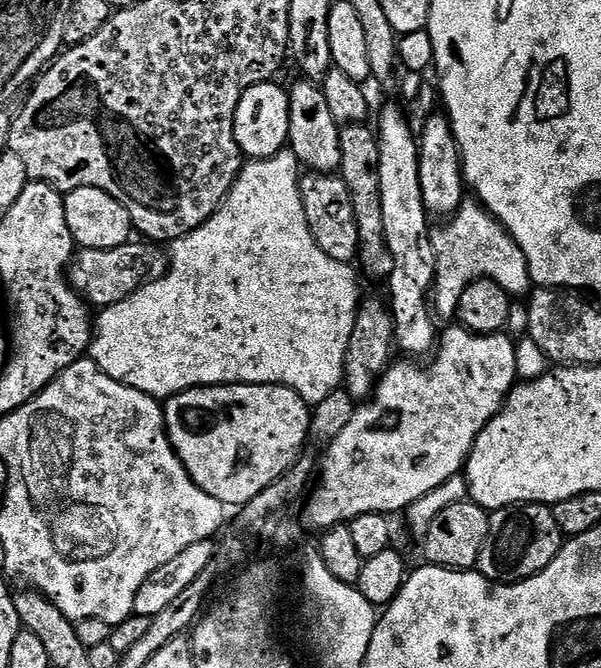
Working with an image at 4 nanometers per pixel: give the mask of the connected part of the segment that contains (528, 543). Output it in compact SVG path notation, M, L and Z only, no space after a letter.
M526 504L517 507L509 516L512 517L505 522L504 529L500 532L500 537L498 537L498 532L494 540L494 548L496 544L496 568L500 571L499 579L504 582L519 582L521 580L528 580L532 576L539 576L547 568L553 567L561 555L566 543L566 537L564 531L558 526L551 507L546 504Z

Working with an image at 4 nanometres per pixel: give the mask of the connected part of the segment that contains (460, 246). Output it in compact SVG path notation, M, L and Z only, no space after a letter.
M479 202L465 203L454 216L454 228L452 230L453 236L447 240L444 236L436 236L434 240L435 247L438 249L439 263L450 265L452 271L460 273L465 278L473 277L483 278L492 281L493 284L502 286L502 290L506 290L509 296L519 298L528 287L531 286L532 280L534 284L534 274L528 269L528 259L526 254L518 246L518 242L513 236L508 235L508 231L504 228L503 224Z

